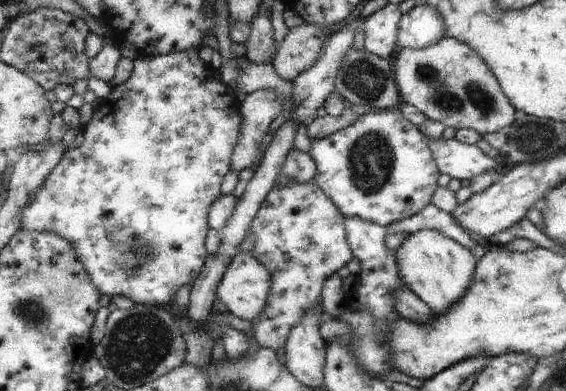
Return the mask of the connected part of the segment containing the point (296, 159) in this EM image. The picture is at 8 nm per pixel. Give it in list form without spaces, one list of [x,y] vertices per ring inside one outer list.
[[[295,147],[288,153],[282,173],[278,177],[277,185],[288,185],[290,181],[308,183],[317,177],[317,163],[310,153],[301,152]]]

